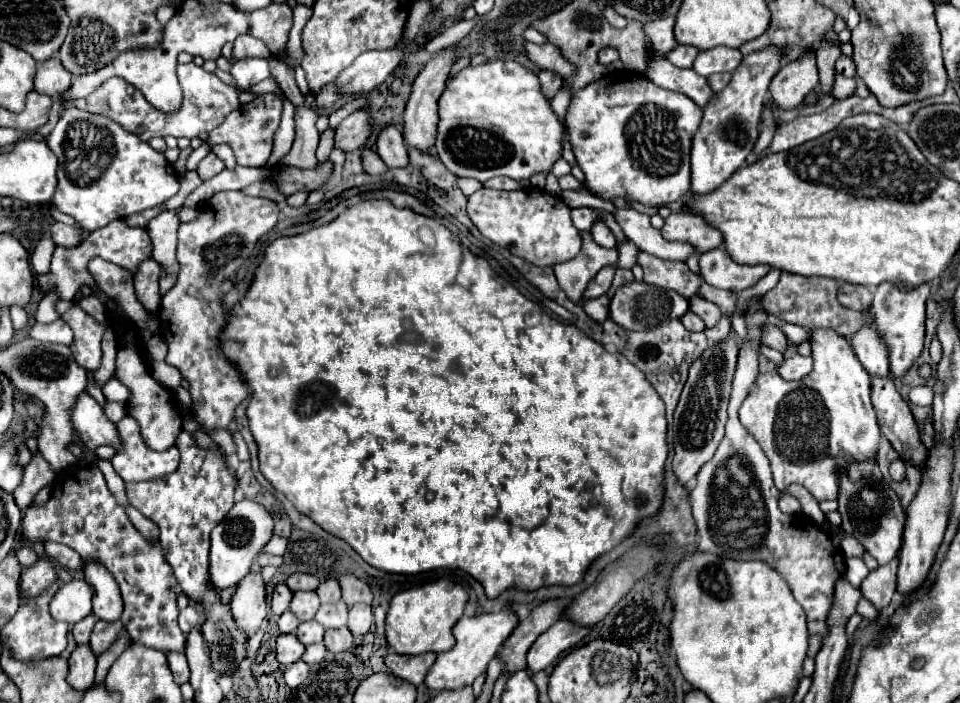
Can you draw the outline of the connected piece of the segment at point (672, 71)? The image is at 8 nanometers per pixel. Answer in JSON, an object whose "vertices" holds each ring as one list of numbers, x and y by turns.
{"vertices":[[661,54,653,56,653,60,649,64,649,70,645,74,657,86,689,96,699,108,705,108,709,104,709,100,715,96,715,92,711,90,707,78,695,74,695,70,691,70,691,68,683,70,683,68,673,66]]}

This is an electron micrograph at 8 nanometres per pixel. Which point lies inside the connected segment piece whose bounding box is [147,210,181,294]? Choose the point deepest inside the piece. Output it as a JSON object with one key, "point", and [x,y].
{"point":[163,228]}

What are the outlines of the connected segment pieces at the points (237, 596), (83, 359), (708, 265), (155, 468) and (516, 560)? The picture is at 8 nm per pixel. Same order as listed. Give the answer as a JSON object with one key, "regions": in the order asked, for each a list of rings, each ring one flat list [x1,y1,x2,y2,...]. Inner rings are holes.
{"regions":[[[249,572,239,584,231,600,231,612,235,616,235,622,239,628,251,636,259,624,265,620,265,598,267,598,267,588,265,580,259,572]],[[73,306,61,316,73,330,75,340,71,344,71,352,87,370,99,368,101,362,101,340,105,328,101,326,92,316,83,312,79,306]],[[715,248,699,256,699,266,703,280,715,288,725,288,731,292,741,292,759,282,769,272,767,264,743,266,735,262,727,250]],[[125,416,117,428,125,446,113,456,111,464,125,484,153,480,157,476,175,472,179,466,179,450,175,446,167,452,155,452,147,448,139,436,139,426,135,426,135,420,129,416]],[[387,200,359,202,351,208,347,208,339,218,335,218,333,222,329,222,325,226,313,228,299,236,277,238,267,248,265,260,257,268,255,280,253,280,247,296,235,306,233,316,227,318,227,326,221,336,221,348,223,348,223,354,229,356,229,360,233,360,235,366,241,370,241,374,251,390,251,402,247,406,247,416,249,416,249,428,259,444,259,468,261,468,263,476,273,484,273,488,277,492,285,494,301,514,313,518,313,522,319,524,325,532,329,532,337,538,343,538,367,564,371,564,373,568,379,568,383,572,419,574,419,572,427,572,427,570,435,570,435,568,463,570,463,572,471,574,485,588,485,594,491,600,509,588,517,588,521,592,533,592,533,590,543,588,543,584,545,586,555,586,555,584,575,586,585,578,585,572,597,558,611,552,617,546,617,542,623,542,641,524,641,520,645,520,649,516,657,516,661,510,663,492,665,492,663,466,665,466,665,460,669,454,667,452,667,420,665,420,663,400,659,398,655,388,647,382,643,372,639,368,635,368,635,364,631,364,619,352,611,354,599,342,587,338,577,326,561,324,559,320,547,316,535,302,527,300,511,284,505,284,505,280,491,270,487,260,477,258,469,252,462,254,460,242,438,219,415,214,409,208,395,208]]]}

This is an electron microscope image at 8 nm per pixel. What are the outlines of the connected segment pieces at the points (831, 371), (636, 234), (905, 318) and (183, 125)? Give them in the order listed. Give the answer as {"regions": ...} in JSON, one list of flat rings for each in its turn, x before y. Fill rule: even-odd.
{"regions":[[[817,328,811,330,811,346,813,346,813,360,815,368,811,376,805,376,799,382,787,382,777,372,761,374,757,378,755,388,745,398,739,408,741,424,755,436,761,444,763,452,767,454,773,470,775,486,783,492,789,484,805,486,817,500,837,500,839,496,839,470,845,468,849,462,869,462,877,458,879,450,879,424,875,418,875,410,871,404,871,378,863,372,857,356,853,354,851,344,827,330]],[[633,208,617,210,615,220,623,228,625,236,647,254,653,254,661,260,677,260,677,262,687,262,689,256,699,256,699,252,691,244,665,240,661,232,651,226,647,214,641,214]],[[879,284,875,288,875,328,889,350,889,370,893,378,903,378,907,370,921,356,925,340,925,302,929,286,923,284,913,290,901,290,891,284]],[[193,62,179,64,179,82,181,82,181,90,183,90,183,102,181,102,181,110,173,112,173,114,165,114,165,112,153,108,145,100,145,96,135,86,127,84,123,78,107,80,95,94,87,96,85,100,77,100,75,106,79,110,91,112,91,114,103,114,103,116,111,118,113,122,121,124,125,132,131,132,145,142,149,142,153,136,161,136,161,138,173,136,173,138,189,138,189,140,199,138,199,136,211,132,213,128,217,128,229,112,239,108,237,90,223,84,215,74,205,72,203,68,195,66]]]}

